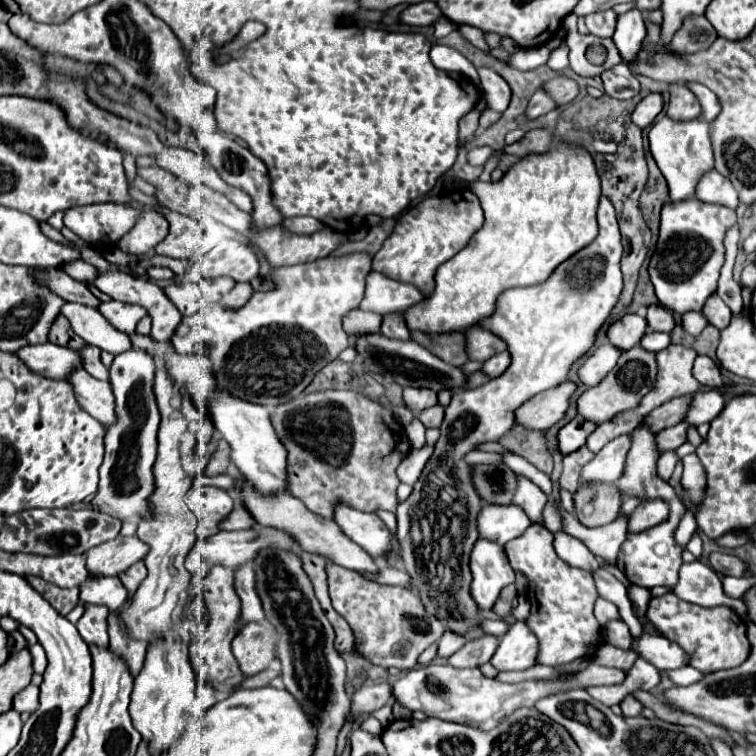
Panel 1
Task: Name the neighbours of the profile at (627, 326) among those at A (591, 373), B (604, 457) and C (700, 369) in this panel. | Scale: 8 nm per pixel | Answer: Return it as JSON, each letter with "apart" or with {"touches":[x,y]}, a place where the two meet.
{"A":{"touches":[616,345]},"B":"apart","C":"apart"}

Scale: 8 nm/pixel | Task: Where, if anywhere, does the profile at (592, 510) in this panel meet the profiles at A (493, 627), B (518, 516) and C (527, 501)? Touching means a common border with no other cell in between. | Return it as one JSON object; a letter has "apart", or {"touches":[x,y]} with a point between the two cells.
{"A":"apart","B":"apart","C":"apart"}

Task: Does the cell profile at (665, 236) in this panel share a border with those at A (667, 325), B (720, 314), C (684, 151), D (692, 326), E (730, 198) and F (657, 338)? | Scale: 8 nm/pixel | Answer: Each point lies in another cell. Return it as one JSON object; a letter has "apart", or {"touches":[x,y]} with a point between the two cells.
{"A":{"touches":[666,306]},"B":{"touches":[706,301]},"C":{"touches":[681,200]},"D":{"touches":[691,311]},"E":{"touches":[713,204]},"F":"apart"}

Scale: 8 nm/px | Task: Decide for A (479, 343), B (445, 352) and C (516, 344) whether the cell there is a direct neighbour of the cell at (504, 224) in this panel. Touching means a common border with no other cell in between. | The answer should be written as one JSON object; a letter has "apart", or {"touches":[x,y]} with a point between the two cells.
{"A":{"touches":[469,328]},"B":{"touches":[437,334]},"C":{"touches":[554,269]}}

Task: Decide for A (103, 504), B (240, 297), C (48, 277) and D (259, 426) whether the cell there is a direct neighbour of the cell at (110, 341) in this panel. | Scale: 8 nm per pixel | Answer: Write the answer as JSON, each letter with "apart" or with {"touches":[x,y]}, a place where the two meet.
{"A":{"touches":[122,352]},"B":"apart","C":{"touches":[82,304]},"D":{"touches":[129,339]}}

